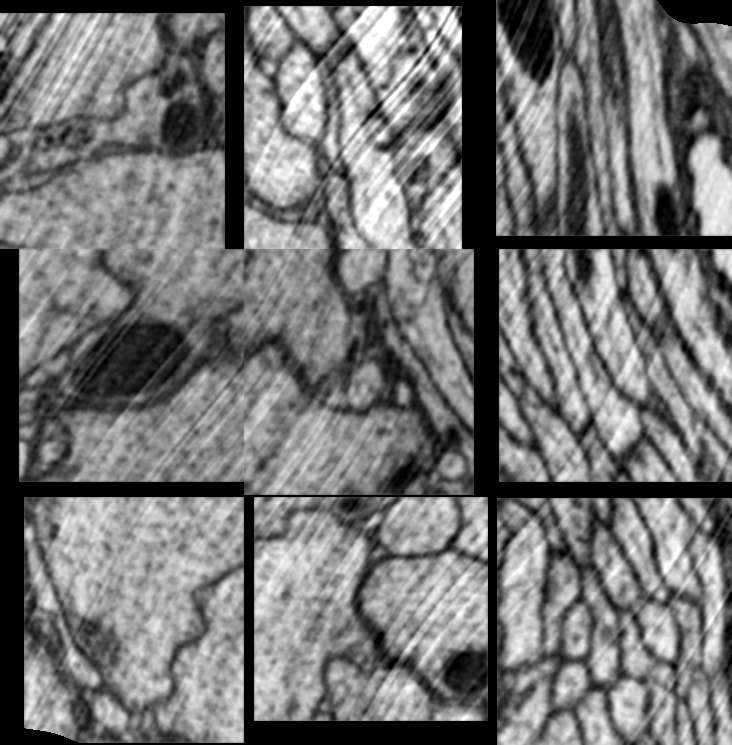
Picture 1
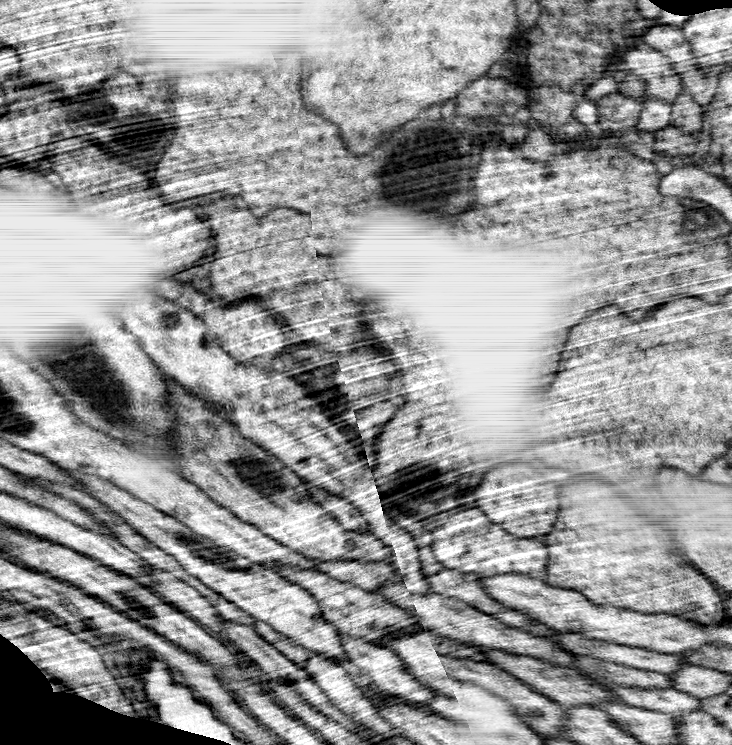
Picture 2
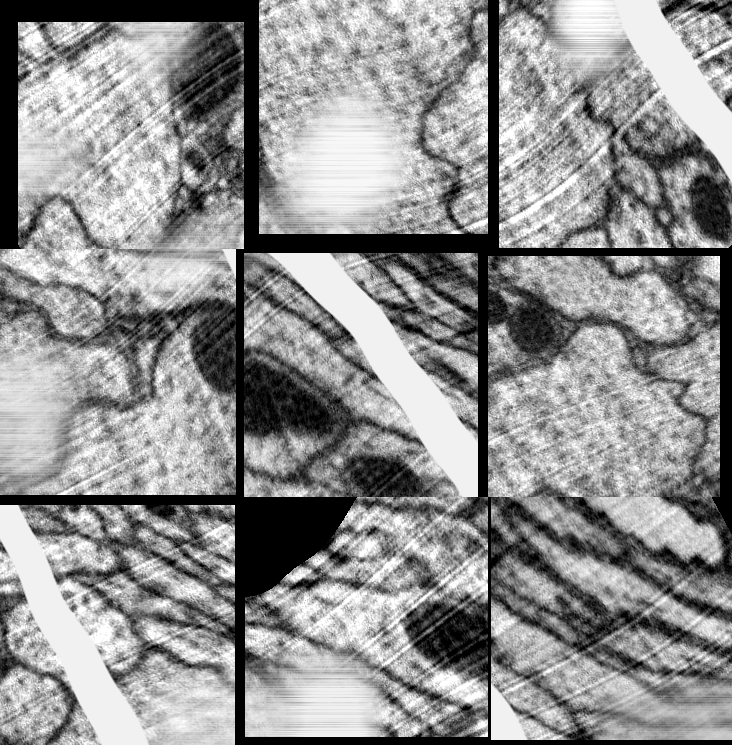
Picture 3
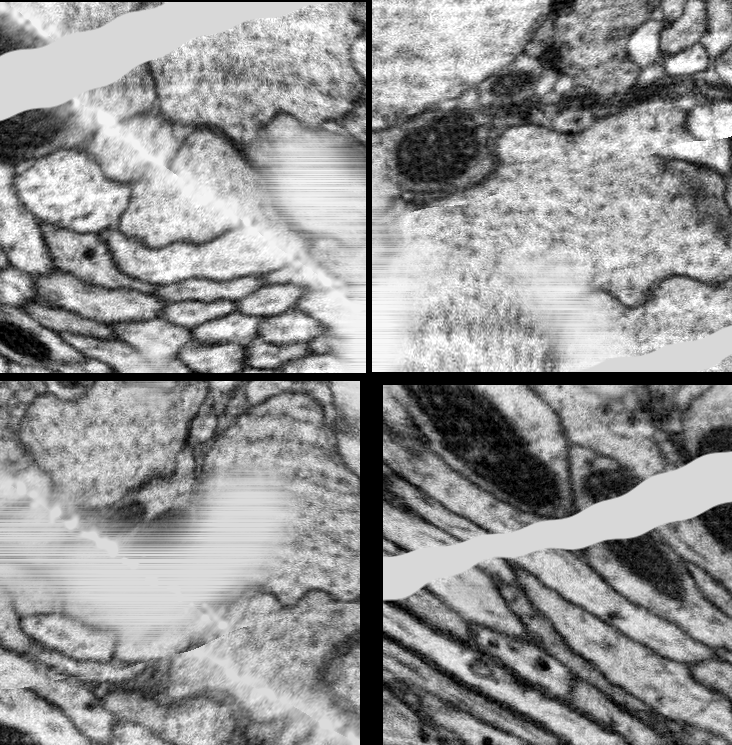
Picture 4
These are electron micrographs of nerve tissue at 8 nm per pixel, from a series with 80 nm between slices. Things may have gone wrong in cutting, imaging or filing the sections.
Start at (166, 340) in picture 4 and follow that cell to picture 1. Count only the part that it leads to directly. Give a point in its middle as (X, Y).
(620, 578)

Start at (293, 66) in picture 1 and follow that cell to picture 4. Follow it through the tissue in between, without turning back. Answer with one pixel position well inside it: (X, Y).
(67, 636)

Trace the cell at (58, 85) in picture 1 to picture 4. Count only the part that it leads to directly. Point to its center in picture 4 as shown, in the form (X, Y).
(123, 435)

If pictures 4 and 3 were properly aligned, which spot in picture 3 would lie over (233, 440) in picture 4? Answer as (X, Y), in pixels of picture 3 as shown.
(493, 412)

